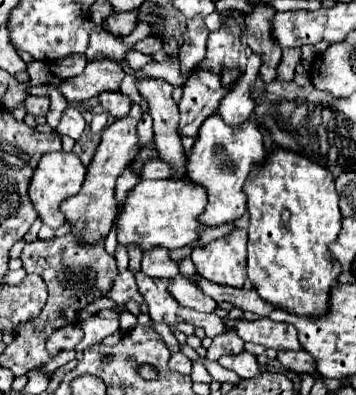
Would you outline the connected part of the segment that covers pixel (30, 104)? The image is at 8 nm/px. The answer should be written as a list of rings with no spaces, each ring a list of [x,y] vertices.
[[[27,97],[25,99],[25,109],[27,113],[35,115],[35,117],[41,117],[41,115],[47,115],[49,111],[49,97]]]

